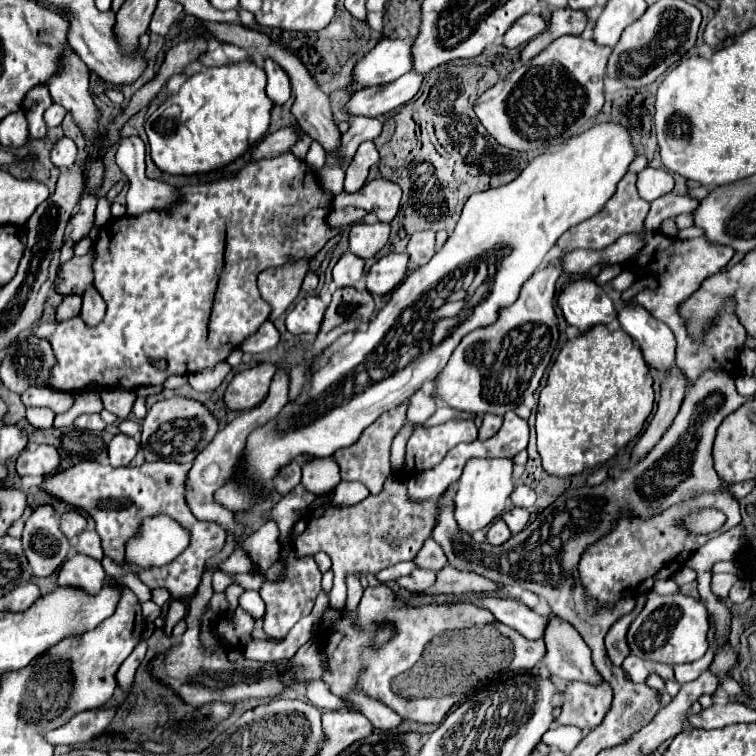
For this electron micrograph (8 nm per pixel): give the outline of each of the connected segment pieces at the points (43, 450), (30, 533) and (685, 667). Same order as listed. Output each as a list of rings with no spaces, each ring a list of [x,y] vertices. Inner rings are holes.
[[[37,446],[35,450],[23,450],[17,458],[19,476],[51,476],[57,472],[61,456],[53,446]]]
[[[41,504],[27,518],[23,550],[35,576],[51,576],[69,554],[69,540],[59,528],[59,514],[51,504]]]
[[[709,650],[709,652],[707,652],[701,660],[697,660],[697,662],[675,666],[675,668],[673,668],[673,672],[675,672],[677,682],[679,682],[679,684],[687,684],[687,682],[697,680],[697,678],[701,676],[701,672],[703,672],[705,668],[709,668],[711,660],[713,660],[713,650]]]

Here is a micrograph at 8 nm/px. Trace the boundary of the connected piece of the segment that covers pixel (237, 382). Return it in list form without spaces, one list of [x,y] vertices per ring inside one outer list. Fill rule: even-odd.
[[[259,364],[255,368],[237,372],[225,390],[223,396],[225,406],[231,410],[255,408],[267,396],[273,372],[275,372],[273,364]]]

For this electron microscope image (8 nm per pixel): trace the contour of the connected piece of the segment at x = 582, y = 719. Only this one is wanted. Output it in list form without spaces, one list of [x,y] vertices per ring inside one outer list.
[[[601,680],[599,684],[589,684],[589,682],[569,682],[563,690],[563,704],[561,704],[561,712],[559,716],[555,718],[555,724],[561,724],[561,726],[577,726],[581,730],[593,730],[597,728],[605,714],[609,712],[611,708],[611,700],[613,700],[613,690],[609,686],[607,680]]]

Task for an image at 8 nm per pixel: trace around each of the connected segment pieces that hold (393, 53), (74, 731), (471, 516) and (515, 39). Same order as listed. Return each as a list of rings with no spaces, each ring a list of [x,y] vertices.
[[[381,38],[373,50],[357,60],[351,72],[351,84],[363,88],[391,84],[411,70],[411,42]]]
[[[101,708],[101,710],[77,714],[61,730],[49,732],[47,740],[53,746],[57,746],[57,744],[65,744],[65,746],[85,744],[85,742],[103,734],[103,730],[111,724],[115,712],[117,712],[115,708]]]
[[[473,458],[465,464],[463,474],[457,484],[455,494],[455,518],[459,528],[465,532],[475,532],[485,528],[495,518],[499,518],[507,506],[507,498],[511,496],[513,484],[513,462],[509,458]]]
[[[529,12],[529,14],[525,14],[525,16],[521,16],[519,20],[513,22],[513,26],[505,32],[503,44],[507,48],[519,48],[519,46],[527,44],[531,38],[539,36],[545,30],[545,26],[547,24],[545,24],[545,20],[543,20],[541,14]]]

